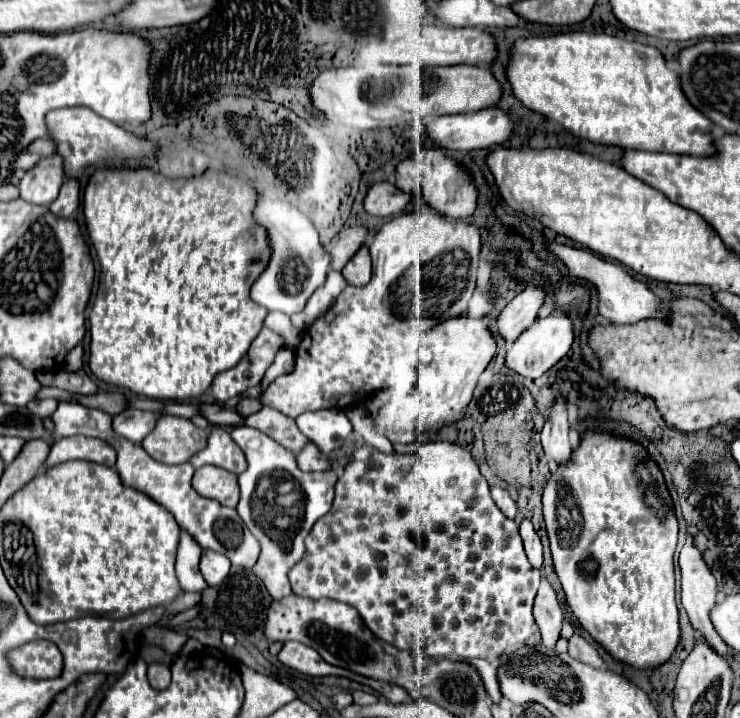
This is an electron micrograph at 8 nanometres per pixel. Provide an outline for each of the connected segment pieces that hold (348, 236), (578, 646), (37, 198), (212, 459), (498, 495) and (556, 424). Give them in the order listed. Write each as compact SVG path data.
M343 228L333 240L331 246L327 248L329 256L331 256L331 270L341 270L349 258L361 248L361 244L367 238L367 230L365 228Z
M575 634L569 640L569 656L573 656L575 660L581 660L593 668L603 668L603 660L599 658L597 650L587 640L583 640L579 634Z
M55 154L53 158L45 158L35 168L27 170L25 176L21 178L19 182L21 198L31 204L49 206L57 198L63 180L65 174L61 156Z
M215 426L213 432L209 434L207 446L191 458L193 468L201 468L201 466L207 466L207 464L225 468L225 470L235 472L235 474L239 474L247 468L243 450L231 440L231 436L225 428Z
M493 486L493 488L491 488L491 496L493 496L497 508L499 508L507 518L515 518L517 506L515 506L515 502L513 502L513 498L509 496L507 490L503 490L503 488L499 488L499 486Z
M559 398L555 406L549 410L541 432L543 450L553 464L565 464L571 460L571 444L569 444L569 422L567 422L567 406Z

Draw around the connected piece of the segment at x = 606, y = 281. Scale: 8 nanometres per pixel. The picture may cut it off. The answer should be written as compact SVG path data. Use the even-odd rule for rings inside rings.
M557 242L549 244L549 252L565 264L565 268L569 270L573 278L585 280L597 288L597 294L599 294L597 310L599 314L603 314L605 320L617 322L617 324L629 324L629 322L639 322L643 318L667 318L669 316L669 310L659 304L659 298L647 288L647 284L631 278L631 274L625 272L621 264L611 262L611 260L601 260L597 258L597 254L589 250L579 250L579 248L557 244Z

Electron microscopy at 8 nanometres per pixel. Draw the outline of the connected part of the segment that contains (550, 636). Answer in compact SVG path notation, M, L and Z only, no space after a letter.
M541 578L541 586L535 598L535 608L533 608L533 616L535 622L541 630L541 640L545 648L555 648L559 636L561 636L561 624L563 624L563 610L561 604L557 600L555 590L551 588L551 584Z

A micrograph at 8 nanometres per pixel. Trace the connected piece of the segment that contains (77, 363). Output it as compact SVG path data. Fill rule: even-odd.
M75 346L65 358L65 370L67 372L77 372L77 370L81 370L81 366L83 366L83 348Z

